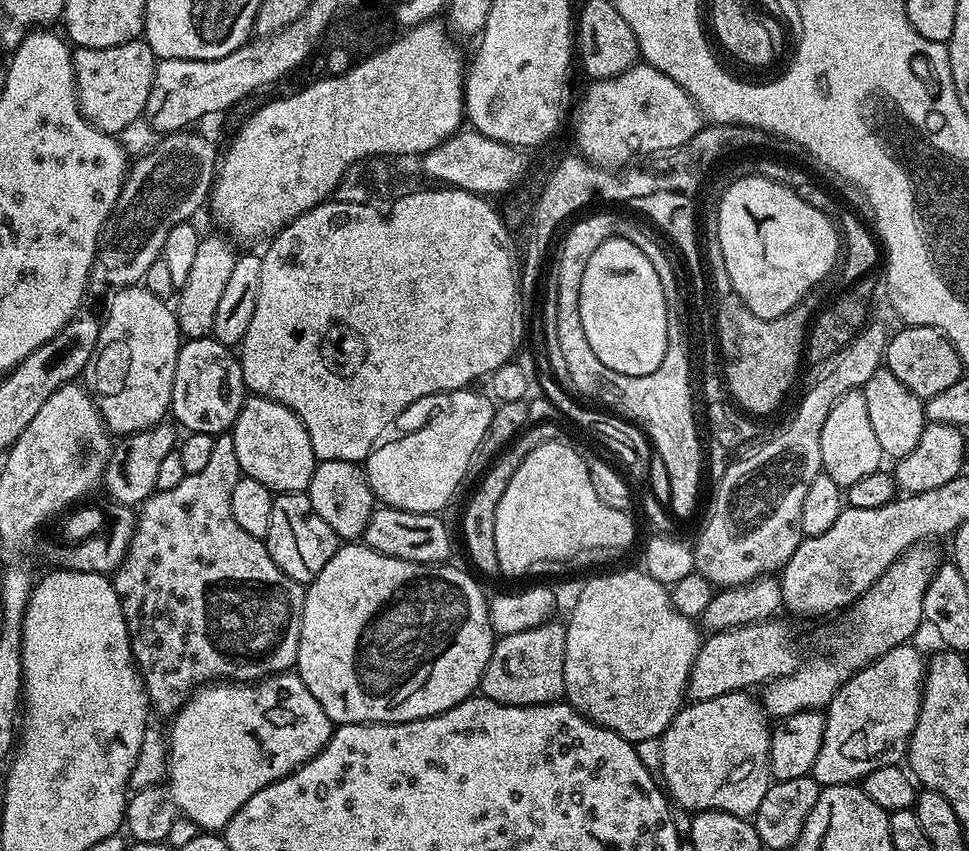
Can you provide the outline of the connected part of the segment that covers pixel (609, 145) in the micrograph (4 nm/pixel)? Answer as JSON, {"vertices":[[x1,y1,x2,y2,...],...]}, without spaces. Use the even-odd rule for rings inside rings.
{"vertices":[[638,62,614,78,587,86,576,116,576,144,579,155,601,168,619,169,635,157,635,152,655,154,681,148,702,127,701,110,690,94,674,78,666,78,662,70,649,64]]}

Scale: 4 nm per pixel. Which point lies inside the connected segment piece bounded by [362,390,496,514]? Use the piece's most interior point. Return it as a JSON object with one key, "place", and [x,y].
{"place":[419,472]}

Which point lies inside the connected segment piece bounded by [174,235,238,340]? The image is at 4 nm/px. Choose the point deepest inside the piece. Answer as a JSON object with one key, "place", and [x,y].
{"place":[214,261]}

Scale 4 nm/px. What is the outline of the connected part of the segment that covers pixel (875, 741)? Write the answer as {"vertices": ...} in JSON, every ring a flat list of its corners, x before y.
{"vertices":[[909,642,894,646,859,672,849,676,836,691,824,712,826,730,822,734,822,746,818,749,818,758,814,758,810,773,817,784,856,784,874,770,887,764,899,765,907,757,908,743,914,734,914,726,920,713,920,693,924,687,926,667,926,656,914,645,915,643]]}

